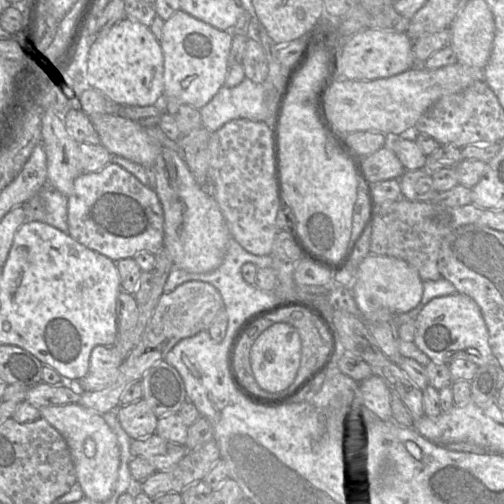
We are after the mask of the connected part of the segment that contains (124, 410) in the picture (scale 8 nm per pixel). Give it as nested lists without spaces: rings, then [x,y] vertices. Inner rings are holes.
[[[144,399],[121,405],[116,413],[121,427],[131,440],[140,440],[155,434],[159,418]]]

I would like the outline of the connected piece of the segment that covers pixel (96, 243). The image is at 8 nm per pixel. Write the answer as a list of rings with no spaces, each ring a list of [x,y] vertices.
[[[115,163],[97,172],[83,173],[74,180],[73,193],[67,198],[67,223],[68,234],[74,240],[116,263],[141,251],[155,255],[164,248],[164,215],[157,193]]]

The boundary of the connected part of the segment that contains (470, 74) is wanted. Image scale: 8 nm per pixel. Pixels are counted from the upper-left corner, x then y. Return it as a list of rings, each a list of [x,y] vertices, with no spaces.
[[[460,63],[451,64],[435,70],[427,70],[421,65],[415,65],[409,70],[397,75],[371,81],[347,80],[334,77],[321,91],[318,102],[327,125],[339,136],[356,131],[399,135],[413,127],[420,116],[442,97],[461,92],[476,81],[485,81],[484,69],[470,67]]]

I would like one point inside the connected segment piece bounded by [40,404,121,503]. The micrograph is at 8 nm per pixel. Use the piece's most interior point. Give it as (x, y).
(94, 447)

